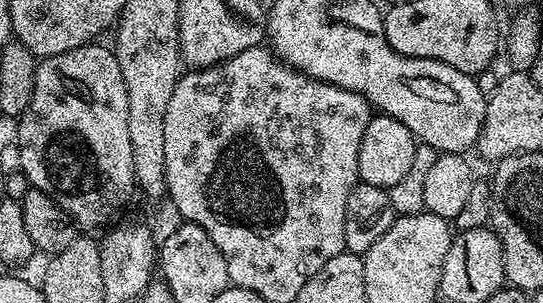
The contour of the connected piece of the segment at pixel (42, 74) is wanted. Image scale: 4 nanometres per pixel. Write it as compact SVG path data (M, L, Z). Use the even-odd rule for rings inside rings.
M90 43L46 57L35 71L35 91L27 111L16 122L20 172L32 188L43 191L78 226L108 226L112 217L135 193L131 135L127 131L127 83L119 71L116 52L101 43Z

